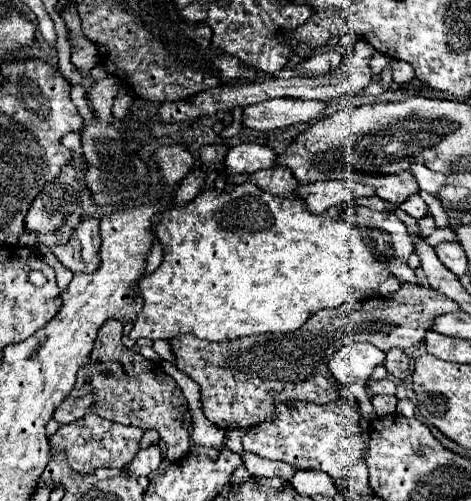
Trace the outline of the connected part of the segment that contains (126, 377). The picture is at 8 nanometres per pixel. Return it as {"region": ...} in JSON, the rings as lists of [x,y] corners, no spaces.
{"region":[[[107,320],[101,326],[95,348],[89,356],[89,364],[85,364],[85,368],[77,372],[77,382],[65,402],[55,408],[53,420],[63,426],[75,422],[85,414],[97,414],[117,424],[139,426],[143,432],[157,430],[161,442],[167,444],[167,460],[175,462],[189,452],[191,414],[187,400],[179,384],[171,376],[167,376],[159,368],[159,364],[144,358],[135,350],[125,348],[121,342],[121,334],[123,324],[119,320]]]}

